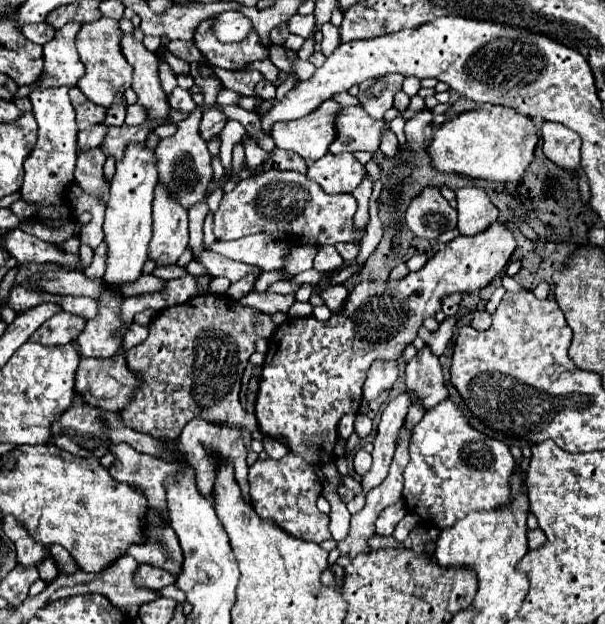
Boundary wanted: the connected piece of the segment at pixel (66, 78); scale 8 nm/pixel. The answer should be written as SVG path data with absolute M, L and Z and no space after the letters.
M69 21L61 29L57 29L55 37L43 47L45 53L45 71L41 79L41 87L51 85L69 85L73 87L79 77L85 75L85 67L81 65L79 53L75 49L75 37L83 25Z

